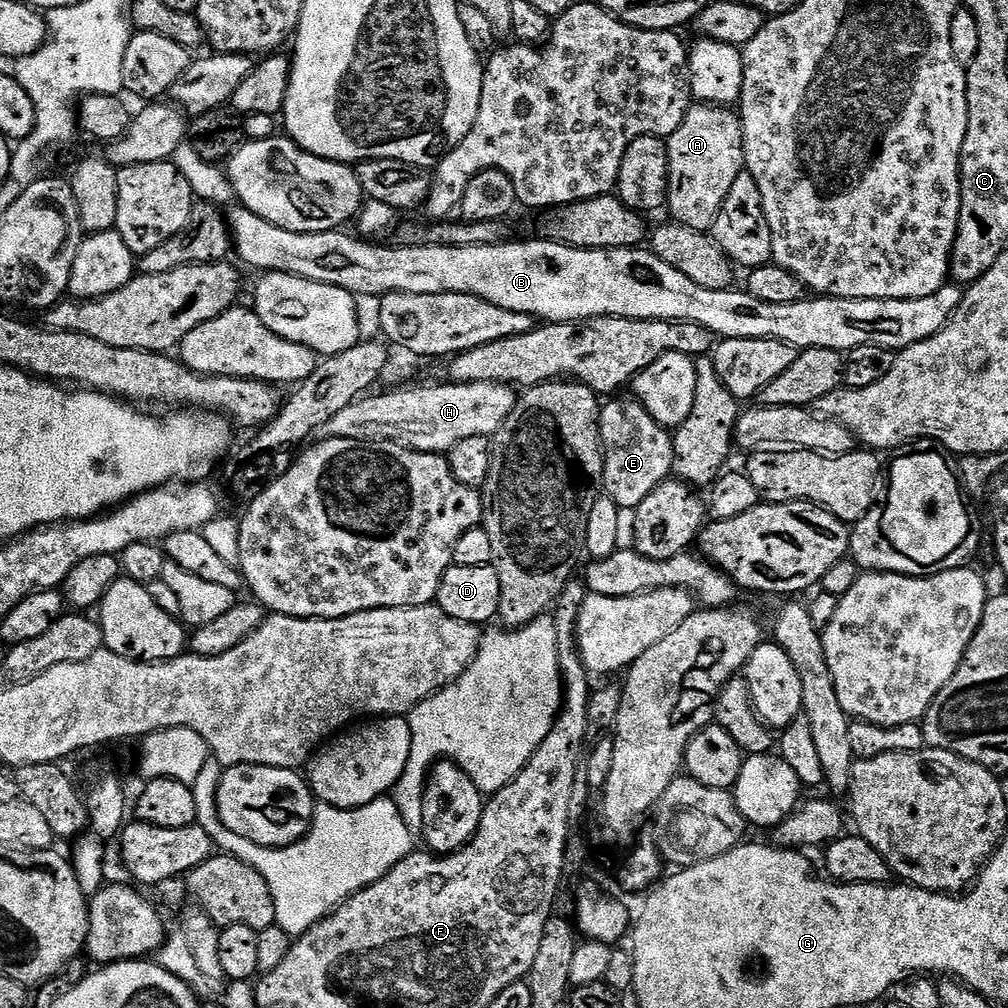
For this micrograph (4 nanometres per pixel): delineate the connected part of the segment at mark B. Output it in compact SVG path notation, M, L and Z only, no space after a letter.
M243 206L233 207L232 210L232 213L230 211L227 213L226 219L228 221L230 240L234 245L235 255L236 252L240 255L241 261L239 260L239 263L241 265L249 264L252 268L264 268L260 270L263 270L265 273L289 272L291 276L297 276L303 280L338 286L342 290L352 293L357 298L363 298L363 296L379 298L387 292L405 292L406 294L469 292L471 296L482 298L494 306L502 306L502 310L514 310L518 314L526 314L535 318L537 321L550 324L579 324L586 320L592 320L595 316L621 316L622 318L634 318L635 320L685 320L686 322L694 322L698 326L706 326L706 330L710 330L713 337L716 338L726 340L733 340L734 338L766 338L767 340L786 342L790 347L797 350L821 348L822 350L834 350L835 352L846 354L850 350L854 350L854 346L882 346L883 348L899 350L901 348L908 348L912 344L917 344L934 334L938 334L938 330L945 328L950 317L958 310L962 295L961 289L955 283L946 282L938 291L930 294L927 298L914 298L913 300L843 300L837 296L822 296L819 298L805 298L798 302L758 302L758 298L754 298L746 290L736 292L737 289L735 287L723 288L722 290L706 290L702 286L698 286L698 282L690 282L690 278L686 278L686 274L674 270L674 266L662 262L660 258L644 246L637 246L635 248L572 248L569 244L561 244L559 240L540 238L541 240L518 241L519 239L517 239L515 242L509 242L507 244L483 244L482 246L462 246L461 248L451 248L450 246L442 246L441 244L402 246L399 243L393 246L393 248L387 248L384 244L376 244L380 242L369 242L367 239L357 238L355 235L353 235L354 237L347 236L347 231L344 230L337 230L335 232L291 232L285 228L274 226L262 218L258 218L258 214L254 214L251 210Z

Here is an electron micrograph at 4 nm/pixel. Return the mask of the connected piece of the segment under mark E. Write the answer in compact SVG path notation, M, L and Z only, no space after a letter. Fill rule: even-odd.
M635 399L616 400L601 407L600 448L603 450L603 493L619 508L635 509L664 480L673 466L671 433L659 425Z

